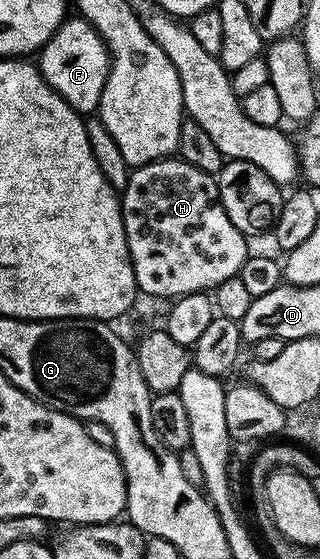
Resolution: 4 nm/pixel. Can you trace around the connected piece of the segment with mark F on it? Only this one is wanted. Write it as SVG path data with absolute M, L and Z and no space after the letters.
M68 18L39 49L37 67L45 83L70 108L80 114L91 114L98 109L99 99L105 90L105 82L111 69L111 56L107 53L105 42L99 37L99 31L88 20Z

